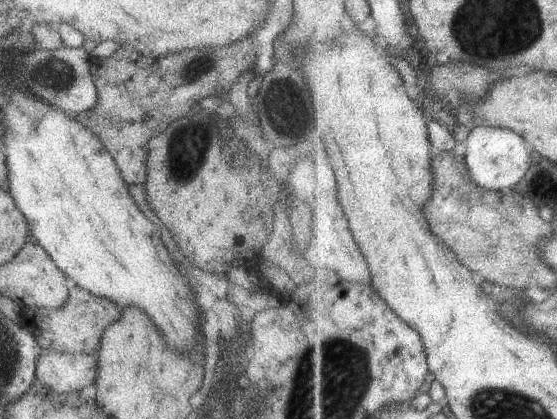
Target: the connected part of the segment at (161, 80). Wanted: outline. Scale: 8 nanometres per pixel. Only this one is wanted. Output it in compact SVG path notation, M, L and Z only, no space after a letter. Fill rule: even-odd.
M250 34L225 47L198 47L159 57L143 57L132 47L119 45L117 50L105 60L90 57L91 77L97 92L97 105L89 112L81 112L74 118L97 135L97 139L115 162L125 185L143 184L148 172L146 170L147 142L165 131L177 118L189 116L191 106L200 99L207 96L226 95L240 75L254 66L256 56L252 50Z

